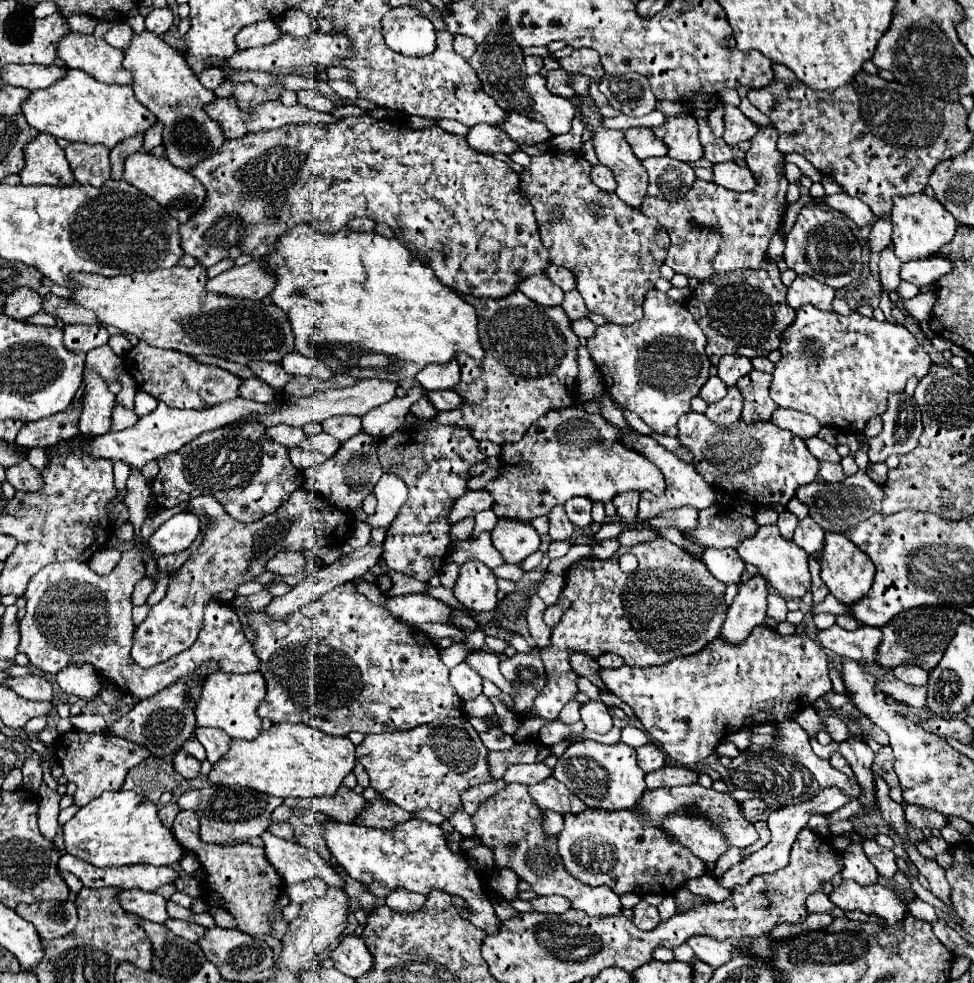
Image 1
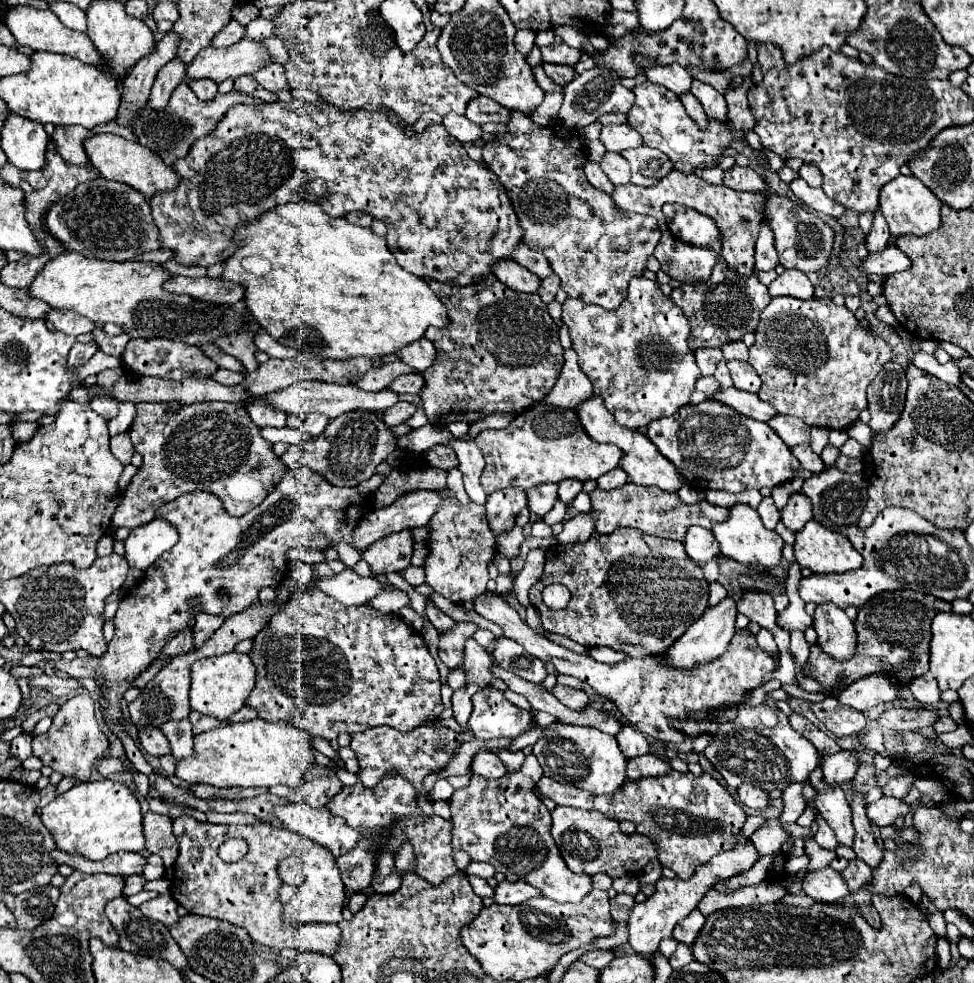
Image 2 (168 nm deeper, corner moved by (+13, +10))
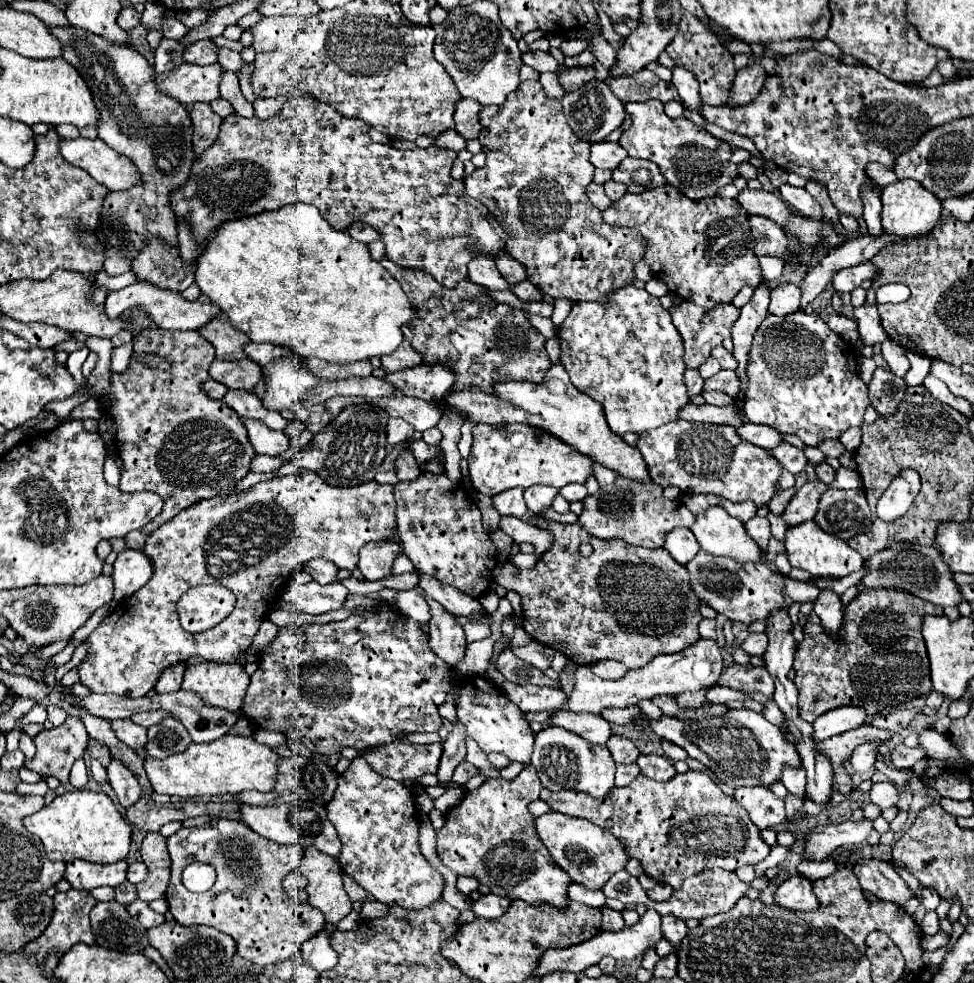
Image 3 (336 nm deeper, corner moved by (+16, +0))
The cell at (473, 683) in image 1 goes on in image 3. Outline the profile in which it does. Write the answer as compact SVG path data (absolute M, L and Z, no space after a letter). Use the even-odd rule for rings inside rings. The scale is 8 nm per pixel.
M426 599L430 605L432 619L428 621L428 645L430 649L444 659L448 665L456 665L464 657L466 649L466 635L462 625L456 621L456 615L450 615L436 603L434 599Z

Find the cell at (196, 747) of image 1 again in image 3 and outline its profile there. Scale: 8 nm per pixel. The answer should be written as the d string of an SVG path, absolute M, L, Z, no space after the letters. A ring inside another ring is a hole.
M168 717L162 723L148 727L146 753L156 759L164 759L168 755L182 753L190 743L192 743L192 739L190 739L186 727L178 719Z

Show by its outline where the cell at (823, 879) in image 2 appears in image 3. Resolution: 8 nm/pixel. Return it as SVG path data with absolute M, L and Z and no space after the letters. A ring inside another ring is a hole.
M792 875L784 879L776 893L774 893L776 905L792 911L814 911L818 909L818 899L812 893L812 883L800 875Z

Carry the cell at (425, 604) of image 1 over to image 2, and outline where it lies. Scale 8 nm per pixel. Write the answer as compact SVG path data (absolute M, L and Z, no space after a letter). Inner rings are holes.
M343 571L333 577L321 577L317 583L317 589L333 597L335 601L343 605L363 605L371 599L375 599L379 593L385 593L385 585L371 577L359 577L353 571Z

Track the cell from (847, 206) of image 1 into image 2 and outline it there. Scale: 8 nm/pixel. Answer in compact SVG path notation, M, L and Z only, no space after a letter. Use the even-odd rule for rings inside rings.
M797 177L795 181L791 181L789 187L791 187L791 191L797 195L799 201L803 201L809 209L813 209L813 211L817 211L817 213L825 213L825 215L831 215L831 217L835 217L835 219L839 219L839 217L843 217L843 215L847 213L847 209L845 209L843 205L831 201L831 199L823 193L823 189L813 189L813 187L809 187L801 177Z

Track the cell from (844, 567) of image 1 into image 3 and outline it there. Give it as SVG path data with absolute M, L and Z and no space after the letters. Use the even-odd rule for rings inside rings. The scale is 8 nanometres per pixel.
M804 521L796 527L788 527L786 535L784 535L784 545L788 551L790 565L804 569L816 577L822 577L822 575L846 577L846 575L862 569L862 565L864 565L864 559L860 557L860 553L856 553L846 541L822 531L814 521Z

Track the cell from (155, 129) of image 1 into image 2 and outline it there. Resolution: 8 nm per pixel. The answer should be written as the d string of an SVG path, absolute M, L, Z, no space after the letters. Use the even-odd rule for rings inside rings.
M179 59L169 61L155 77L153 89L151 89L151 97L149 97L149 109L163 109L163 105L167 105L173 89L185 79L185 63L181 63Z

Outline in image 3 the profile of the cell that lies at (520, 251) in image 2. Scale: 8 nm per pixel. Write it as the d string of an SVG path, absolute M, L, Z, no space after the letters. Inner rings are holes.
M500 251L500 255L496 255L494 261L498 261L498 271L504 279L508 279L508 283L520 283L526 279L524 267L516 259L512 259L508 253Z

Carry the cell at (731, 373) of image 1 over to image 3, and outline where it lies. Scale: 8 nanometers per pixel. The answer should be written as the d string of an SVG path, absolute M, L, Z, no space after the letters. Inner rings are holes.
M686 369L686 371L684 371L684 383L686 383L686 387L688 387L688 395L690 395L690 397L696 397L696 395L702 393L702 383L704 383L704 379L700 377L698 369Z

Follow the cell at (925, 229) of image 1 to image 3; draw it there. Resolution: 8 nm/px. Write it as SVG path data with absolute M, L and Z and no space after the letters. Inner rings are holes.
M904 179L882 189L882 227L886 233L900 237L916 237L930 233L940 219L940 201L918 181Z

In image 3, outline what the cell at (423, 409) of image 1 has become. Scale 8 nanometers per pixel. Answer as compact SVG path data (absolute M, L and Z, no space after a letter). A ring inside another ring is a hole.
M394 417L388 421L388 443L390 445L398 445L398 443L410 439L412 433L414 433L414 427L410 423L406 423L402 419L394 419Z

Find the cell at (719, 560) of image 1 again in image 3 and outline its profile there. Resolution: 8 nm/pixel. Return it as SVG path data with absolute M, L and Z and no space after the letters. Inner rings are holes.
M676 527L664 537L664 549L680 563L686 565L692 555L700 551L700 545L696 543L696 537L686 527Z

